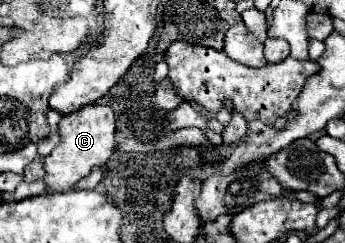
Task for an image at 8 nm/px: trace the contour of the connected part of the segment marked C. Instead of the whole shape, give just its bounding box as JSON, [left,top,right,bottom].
[44,106,116,192]

